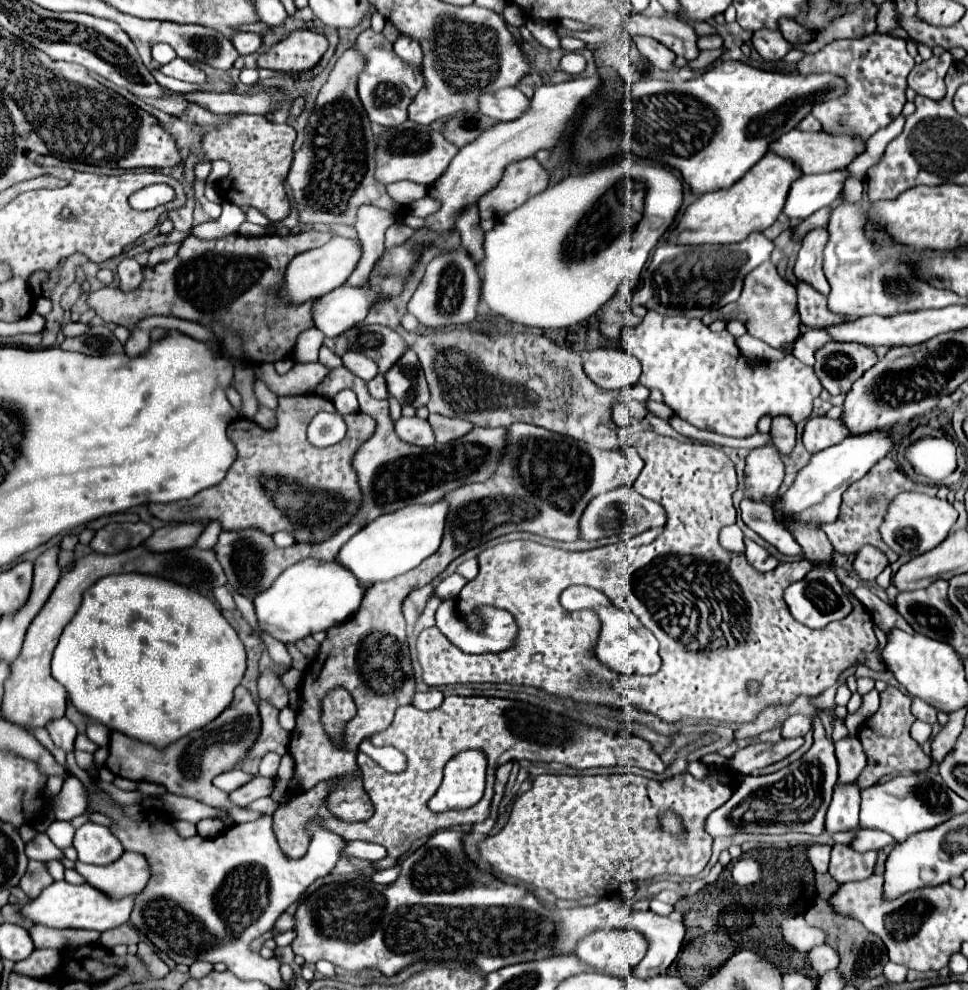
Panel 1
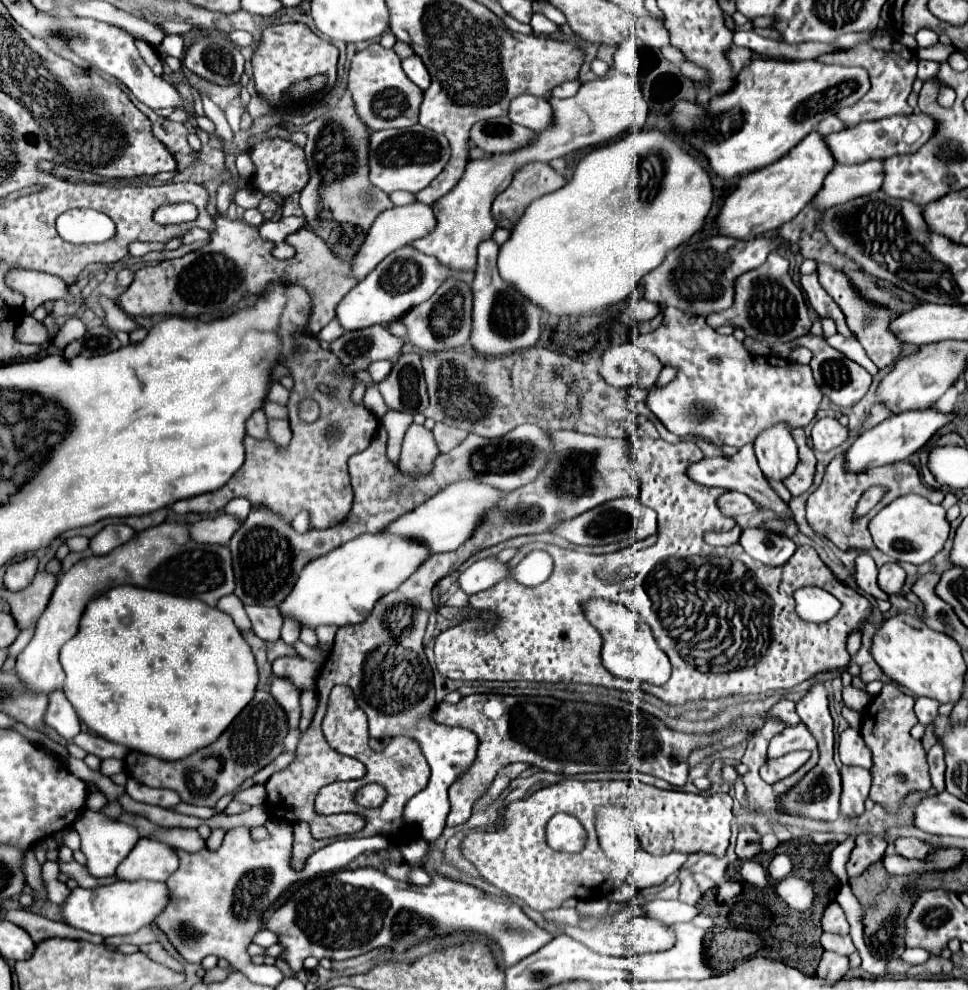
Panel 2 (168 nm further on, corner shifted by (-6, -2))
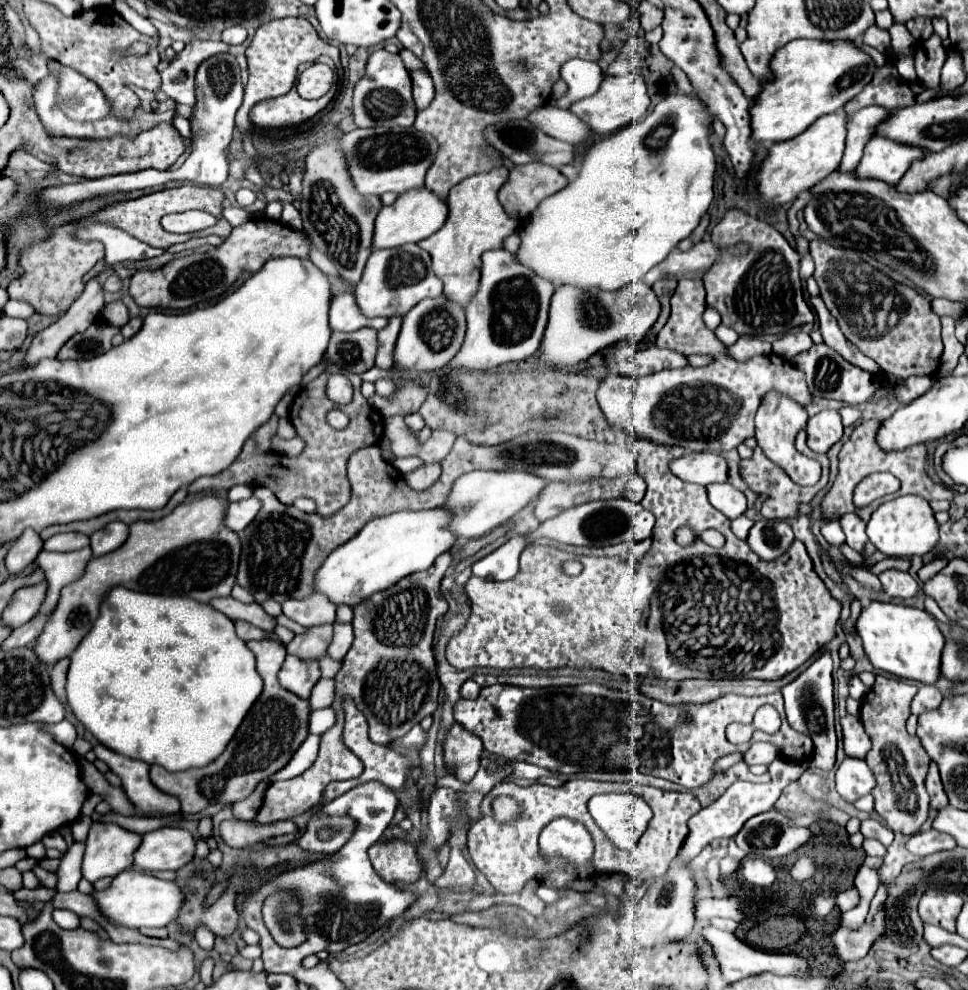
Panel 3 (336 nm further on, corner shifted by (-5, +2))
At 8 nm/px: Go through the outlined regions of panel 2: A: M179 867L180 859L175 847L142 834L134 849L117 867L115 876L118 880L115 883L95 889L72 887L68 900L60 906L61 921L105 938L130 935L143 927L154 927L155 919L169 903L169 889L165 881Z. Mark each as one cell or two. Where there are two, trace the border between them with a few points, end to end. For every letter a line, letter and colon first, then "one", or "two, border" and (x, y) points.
A: two, border (118, 880), (148, 879), (164, 882)

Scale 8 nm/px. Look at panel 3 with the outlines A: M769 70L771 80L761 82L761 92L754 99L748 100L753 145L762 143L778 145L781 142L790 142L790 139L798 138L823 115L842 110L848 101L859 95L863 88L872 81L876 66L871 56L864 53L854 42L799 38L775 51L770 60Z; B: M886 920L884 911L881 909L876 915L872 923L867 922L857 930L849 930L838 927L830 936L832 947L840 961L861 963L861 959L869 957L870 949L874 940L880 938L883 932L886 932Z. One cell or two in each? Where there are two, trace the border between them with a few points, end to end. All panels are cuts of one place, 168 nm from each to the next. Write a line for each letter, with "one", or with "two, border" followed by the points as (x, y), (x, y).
A: one
B: one

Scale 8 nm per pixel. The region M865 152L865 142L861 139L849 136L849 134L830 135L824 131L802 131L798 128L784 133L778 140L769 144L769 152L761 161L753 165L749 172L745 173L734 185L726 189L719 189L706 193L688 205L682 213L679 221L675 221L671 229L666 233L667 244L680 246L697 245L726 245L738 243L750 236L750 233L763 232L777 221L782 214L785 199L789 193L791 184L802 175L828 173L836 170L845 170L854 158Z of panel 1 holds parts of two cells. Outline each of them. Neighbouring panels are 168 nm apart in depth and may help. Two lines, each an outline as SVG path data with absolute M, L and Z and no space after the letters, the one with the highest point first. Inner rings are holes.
M794 128L769 144L769 152L797 165L803 175L820 174L847 169L854 158L865 152L865 142L849 134L830 135L824 131L802 131Z
M767 152L761 161L753 165L749 172L745 173L734 185L726 189L719 189L706 193L688 205L682 213L679 221L675 221L671 229L666 233L667 244L680 246L697 245L726 245L738 243L750 236L750 233L763 232L777 221L777 217L782 214L785 199L789 193L791 184L798 177L802 176L798 166L782 157L777 157L774 153Z

